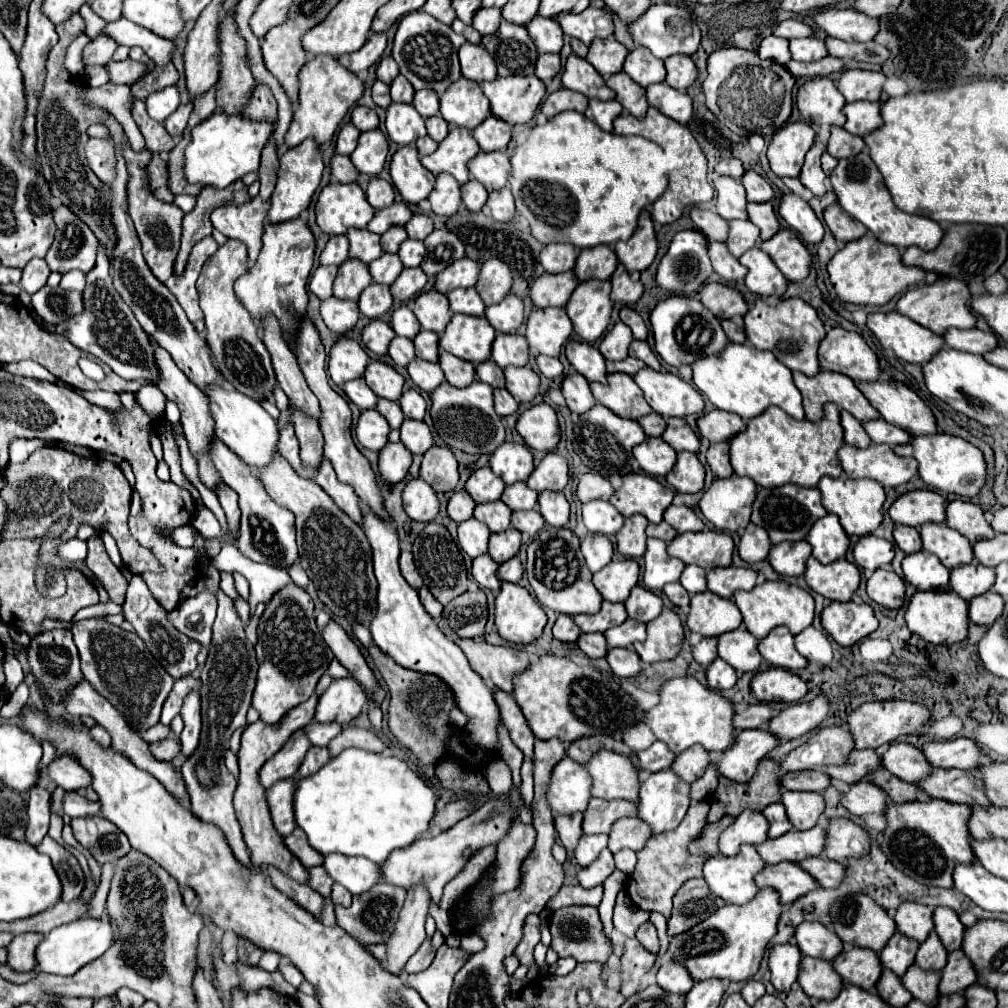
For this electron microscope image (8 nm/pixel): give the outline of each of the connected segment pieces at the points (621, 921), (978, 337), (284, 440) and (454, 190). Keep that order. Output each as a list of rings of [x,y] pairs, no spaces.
[[[624,890],[618,892],[616,906],[614,906],[614,928],[624,932],[628,938],[634,936],[638,926],[648,921],[649,912],[643,910],[632,910],[632,900],[628,900],[628,894]]]
[[[952,328],[944,334],[944,340],[950,348],[970,354],[986,354],[998,346],[998,340],[992,332],[982,332],[978,328],[970,328],[970,330]]]
[[[288,424],[286,428],[280,430],[280,440],[278,440],[278,452],[290,462],[290,466],[302,476],[302,478],[314,478],[316,470],[314,468],[306,468],[300,460],[300,448],[298,448],[298,438],[294,434],[292,424]]]
[[[438,174],[436,188],[428,196],[434,214],[452,216],[460,206],[460,184],[450,174]]]

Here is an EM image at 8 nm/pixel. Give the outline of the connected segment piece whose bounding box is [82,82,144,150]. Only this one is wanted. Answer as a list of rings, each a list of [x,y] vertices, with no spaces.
[[[104,84],[100,88],[88,88],[82,94],[88,102],[92,102],[98,108],[106,108],[108,112],[114,114],[114,118],[122,124],[124,132],[128,134],[128,140],[132,144],[132,148],[140,148],[144,146],[144,138],[136,126],[136,122],[130,116],[130,106],[132,106],[132,94],[130,94],[130,86],[122,86],[122,84]]]

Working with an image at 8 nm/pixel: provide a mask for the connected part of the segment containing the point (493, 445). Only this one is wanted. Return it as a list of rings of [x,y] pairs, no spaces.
[[[442,382],[432,394],[430,416],[434,420],[434,428],[438,436],[450,448],[458,448],[468,454],[492,454],[506,438],[506,430],[502,426],[502,418],[494,412],[492,386],[484,382],[472,382],[466,388],[456,388],[448,382]]]

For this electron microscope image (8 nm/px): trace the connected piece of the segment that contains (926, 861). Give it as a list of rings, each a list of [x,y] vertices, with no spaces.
[[[924,800],[924,802],[906,802],[906,804],[890,804],[886,810],[888,828],[882,834],[882,852],[888,860],[926,886],[952,888],[952,872],[958,864],[972,864],[976,856],[972,856],[970,836],[968,836],[968,816],[972,810],[964,804],[952,804],[944,800]]]

